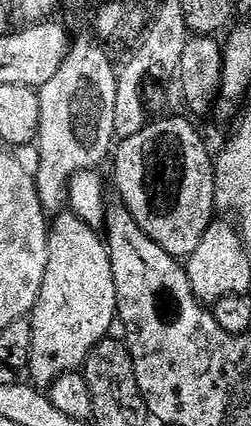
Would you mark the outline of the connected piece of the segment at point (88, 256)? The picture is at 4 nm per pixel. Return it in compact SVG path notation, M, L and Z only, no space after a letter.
M63 209L50 220L47 236L47 264L45 275L41 281L39 296L35 306L29 312L31 321L31 362L29 364L30 378L39 385L50 385L58 375L66 371L82 368L88 353L102 341L108 338L111 322L117 319L117 293L113 285L111 258L102 238L99 239L96 230L77 218L69 209Z

